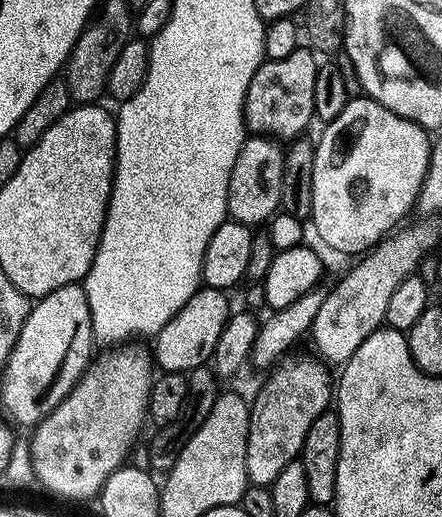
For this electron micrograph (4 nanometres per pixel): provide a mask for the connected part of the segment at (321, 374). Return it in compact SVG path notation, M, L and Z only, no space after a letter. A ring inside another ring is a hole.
M311 357L281 361L257 392L256 399L251 399L250 432L246 440L246 472L251 485L271 487L278 472L299 459L310 424L333 405L334 374L319 357Z

